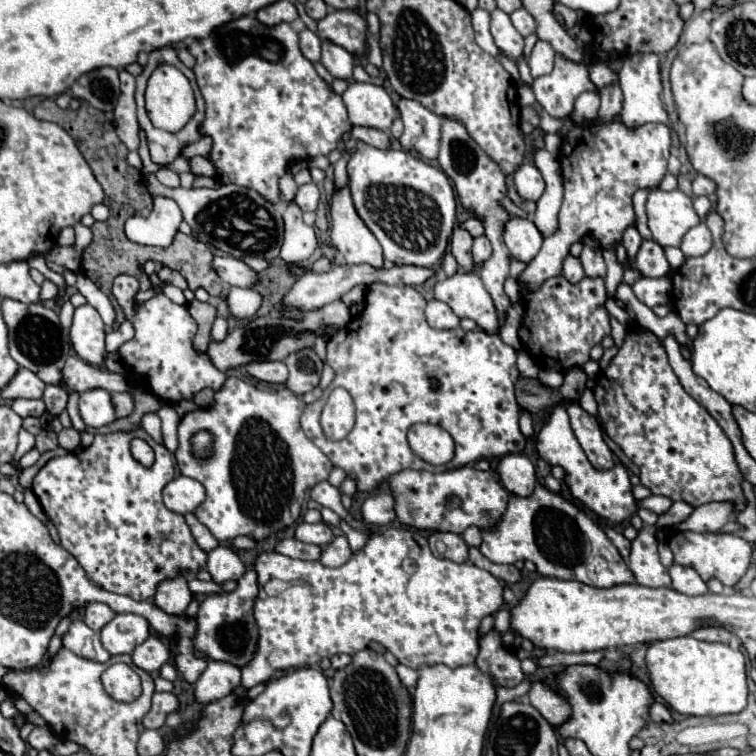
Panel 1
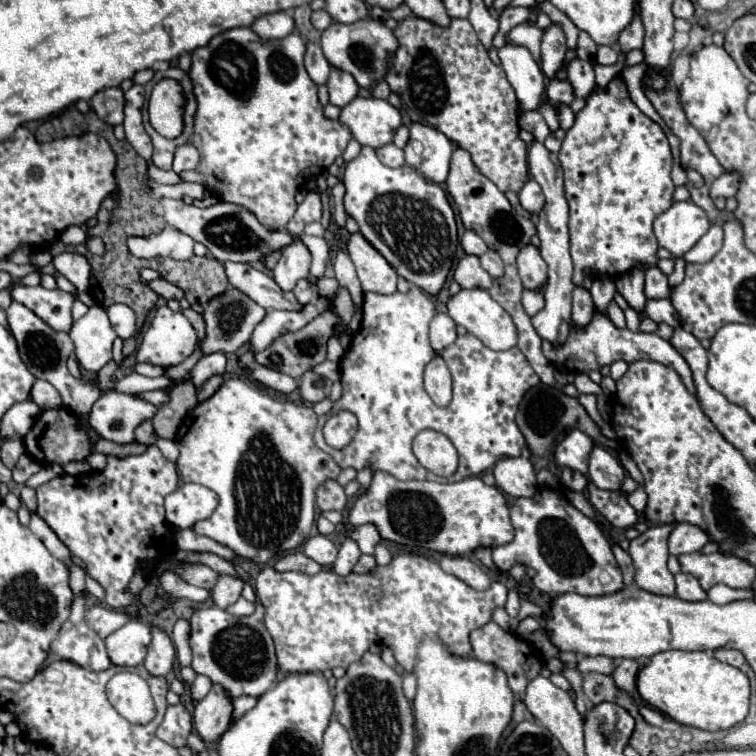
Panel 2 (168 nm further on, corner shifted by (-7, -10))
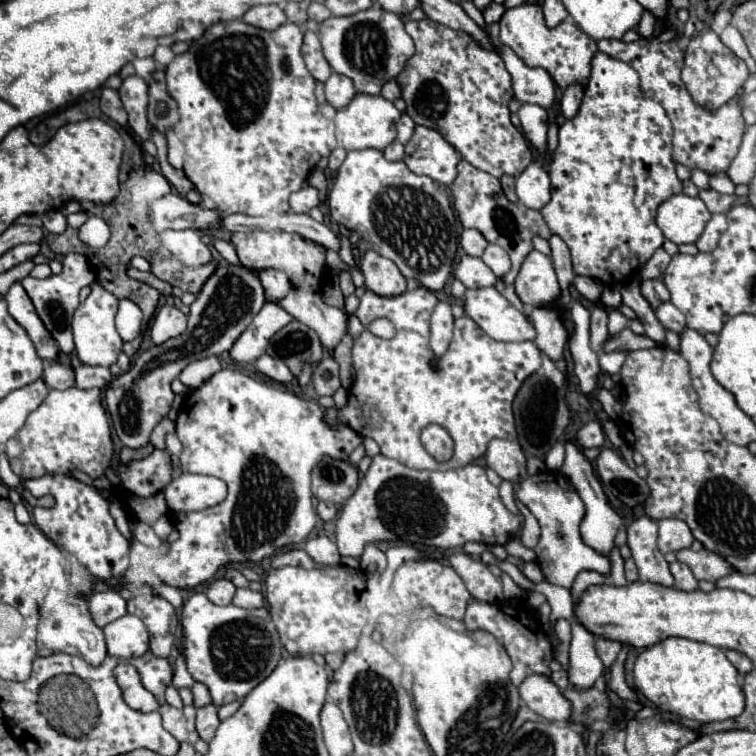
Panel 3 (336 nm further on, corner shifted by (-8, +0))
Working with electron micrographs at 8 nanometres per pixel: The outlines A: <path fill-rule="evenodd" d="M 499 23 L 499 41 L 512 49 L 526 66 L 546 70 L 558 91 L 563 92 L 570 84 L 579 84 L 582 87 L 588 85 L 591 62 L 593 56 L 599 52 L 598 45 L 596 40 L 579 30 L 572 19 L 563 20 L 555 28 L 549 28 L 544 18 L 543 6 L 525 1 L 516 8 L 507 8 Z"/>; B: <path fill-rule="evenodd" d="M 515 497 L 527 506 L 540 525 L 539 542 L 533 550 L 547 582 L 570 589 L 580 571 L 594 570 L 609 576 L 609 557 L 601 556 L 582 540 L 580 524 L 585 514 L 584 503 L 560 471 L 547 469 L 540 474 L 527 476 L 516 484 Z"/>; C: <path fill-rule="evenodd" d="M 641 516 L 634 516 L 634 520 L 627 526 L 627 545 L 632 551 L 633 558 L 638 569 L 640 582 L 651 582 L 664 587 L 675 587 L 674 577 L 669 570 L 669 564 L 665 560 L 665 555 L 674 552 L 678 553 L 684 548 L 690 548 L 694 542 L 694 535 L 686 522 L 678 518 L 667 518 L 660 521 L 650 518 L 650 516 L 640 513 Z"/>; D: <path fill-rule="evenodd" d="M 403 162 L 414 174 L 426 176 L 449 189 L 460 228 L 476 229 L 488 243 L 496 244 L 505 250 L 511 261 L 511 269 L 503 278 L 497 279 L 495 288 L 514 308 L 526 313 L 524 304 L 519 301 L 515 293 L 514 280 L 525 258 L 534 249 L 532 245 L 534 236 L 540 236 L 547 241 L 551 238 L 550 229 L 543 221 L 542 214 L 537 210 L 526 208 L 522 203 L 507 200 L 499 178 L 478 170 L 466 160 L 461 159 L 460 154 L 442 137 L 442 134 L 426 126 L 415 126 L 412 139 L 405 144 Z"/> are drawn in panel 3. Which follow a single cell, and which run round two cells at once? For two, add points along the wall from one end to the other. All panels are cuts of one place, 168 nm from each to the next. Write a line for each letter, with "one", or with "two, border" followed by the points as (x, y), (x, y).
A: one
B: one
C: two, border (657, 521), (656, 545), (664, 555)
D: two, border (461, 159), (456, 165), (457, 175), (450, 188)

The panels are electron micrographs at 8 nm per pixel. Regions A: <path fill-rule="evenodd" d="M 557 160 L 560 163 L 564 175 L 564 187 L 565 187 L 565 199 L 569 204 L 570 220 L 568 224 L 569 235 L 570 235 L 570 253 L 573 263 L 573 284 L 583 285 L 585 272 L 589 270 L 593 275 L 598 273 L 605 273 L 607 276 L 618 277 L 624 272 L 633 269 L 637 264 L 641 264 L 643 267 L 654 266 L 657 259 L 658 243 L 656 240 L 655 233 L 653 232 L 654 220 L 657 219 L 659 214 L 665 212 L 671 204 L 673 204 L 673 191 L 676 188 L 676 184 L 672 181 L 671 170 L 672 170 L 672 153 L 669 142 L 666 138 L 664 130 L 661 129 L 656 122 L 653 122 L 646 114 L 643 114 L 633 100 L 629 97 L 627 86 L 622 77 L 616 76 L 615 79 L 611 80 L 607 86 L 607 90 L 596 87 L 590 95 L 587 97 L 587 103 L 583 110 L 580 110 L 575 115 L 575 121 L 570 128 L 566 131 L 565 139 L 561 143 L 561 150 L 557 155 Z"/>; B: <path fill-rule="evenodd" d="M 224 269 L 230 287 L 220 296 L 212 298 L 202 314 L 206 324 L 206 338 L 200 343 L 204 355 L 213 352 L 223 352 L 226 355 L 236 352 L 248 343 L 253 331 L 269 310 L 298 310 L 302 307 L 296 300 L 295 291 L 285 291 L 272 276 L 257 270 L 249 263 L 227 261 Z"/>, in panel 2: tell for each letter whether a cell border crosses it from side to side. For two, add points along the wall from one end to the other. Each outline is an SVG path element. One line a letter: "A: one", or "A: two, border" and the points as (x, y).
A: one
B: two, border (230, 287), (235, 287), (242, 291), (250, 299), (268, 310)

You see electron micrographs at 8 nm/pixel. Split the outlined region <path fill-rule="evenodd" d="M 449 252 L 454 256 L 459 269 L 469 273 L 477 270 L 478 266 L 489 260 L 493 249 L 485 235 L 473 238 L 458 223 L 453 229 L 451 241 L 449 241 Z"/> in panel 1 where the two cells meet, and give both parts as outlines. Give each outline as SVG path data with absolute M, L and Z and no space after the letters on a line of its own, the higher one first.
M456 224L451 241L449 241L449 252L454 256L459 269L466 273L475 271L478 268L471 254L472 245L473 237L470 236L470 233L461 224Z
M485 235L473 238L471 254L477 266L484 264L486 260L489 260L489 258L491 258L493 249L490 245L490 241L488 241L488 238L486 238Z

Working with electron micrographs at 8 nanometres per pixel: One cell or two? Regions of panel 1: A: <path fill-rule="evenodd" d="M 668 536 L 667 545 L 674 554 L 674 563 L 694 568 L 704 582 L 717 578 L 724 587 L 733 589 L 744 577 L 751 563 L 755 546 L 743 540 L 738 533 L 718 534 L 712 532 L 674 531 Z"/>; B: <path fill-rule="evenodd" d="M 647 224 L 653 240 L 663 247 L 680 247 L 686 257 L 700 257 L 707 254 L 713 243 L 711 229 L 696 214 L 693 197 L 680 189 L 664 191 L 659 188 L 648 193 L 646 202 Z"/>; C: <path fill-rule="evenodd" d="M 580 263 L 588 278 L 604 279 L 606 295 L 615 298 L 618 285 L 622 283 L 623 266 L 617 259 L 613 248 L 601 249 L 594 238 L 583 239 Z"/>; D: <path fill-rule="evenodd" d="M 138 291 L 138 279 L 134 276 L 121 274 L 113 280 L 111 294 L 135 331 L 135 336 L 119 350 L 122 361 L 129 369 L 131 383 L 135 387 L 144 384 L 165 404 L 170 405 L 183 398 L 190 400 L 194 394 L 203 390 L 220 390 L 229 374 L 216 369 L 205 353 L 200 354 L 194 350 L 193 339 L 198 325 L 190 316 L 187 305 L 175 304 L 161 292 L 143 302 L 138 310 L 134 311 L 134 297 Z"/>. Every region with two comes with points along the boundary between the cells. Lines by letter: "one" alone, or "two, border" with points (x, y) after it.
A: one
B: two, border (702, 220), (681, 238), (680, 246)
C: two, border (603, 249), (602, 257), (606, 266), (604, 278)
D: one

